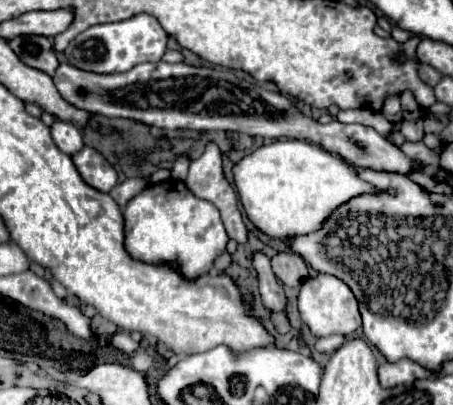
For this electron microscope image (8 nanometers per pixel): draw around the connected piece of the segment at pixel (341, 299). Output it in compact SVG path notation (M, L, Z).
M320 273L312 279L306 279L298 295L298 309L300 309L302 321L310 327L310 331L316 337L328 337L334 333L352 335L362 327L362 315L354 293L350 291L350 287L346 287L346 283L342 283L342 279L334 275Z

